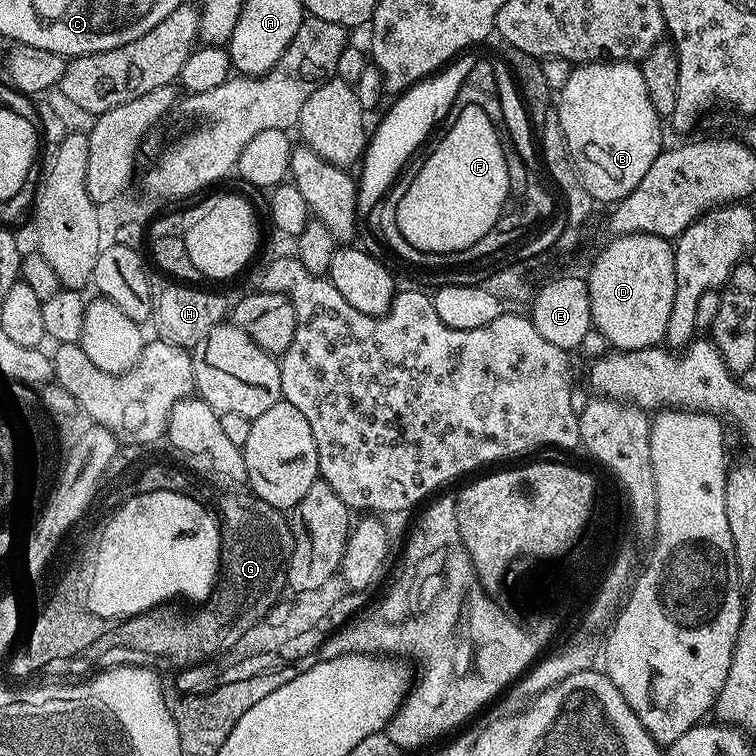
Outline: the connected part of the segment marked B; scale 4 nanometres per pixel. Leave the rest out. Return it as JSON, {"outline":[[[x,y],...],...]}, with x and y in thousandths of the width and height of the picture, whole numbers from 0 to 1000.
{"outline":[[[802,79],[782,85],[765,85],[738,120],[738,136],[733,147],[738,151],[743,177],[751,189],[751,202],[757,205],[757,216],[767,239],[775,246],[784,266],[794,265],[803,272],[828,262],[854,235],[854,225],[865,220],[865,209],[876,198],[873,190],[873,164],[876,155],[865,146],[860,135],[860,124],[854,124],[854,103],[849,103],[845,83],[828,79]]]}

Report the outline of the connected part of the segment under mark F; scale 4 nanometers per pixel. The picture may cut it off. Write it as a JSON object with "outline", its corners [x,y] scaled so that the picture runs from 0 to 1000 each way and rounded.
{"outline":[[[626,148],[608,153],[606,172],[593,169],[589,179],[578,188],[577,197],[562,205],[553,235],[542,241],[542,251],[521,272],[532,315],[562,336],[614,336],[668,283],[667,269],[675,263],[664,188],[653,184],[642,153]]]}

